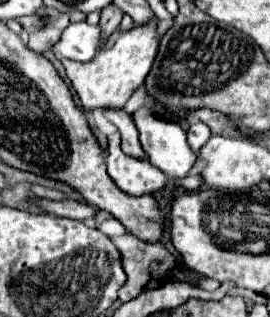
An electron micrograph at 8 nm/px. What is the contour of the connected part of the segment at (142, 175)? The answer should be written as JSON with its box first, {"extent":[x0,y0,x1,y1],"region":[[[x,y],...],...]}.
{"extent":[108,134,166,196],"region":[[[110,134],[108,138],[108,174],[116,186],[132,196],[152,194],[166,184],[166,176],[152,166],[146,158],[134,158],[122,152],[120,134]]]}

